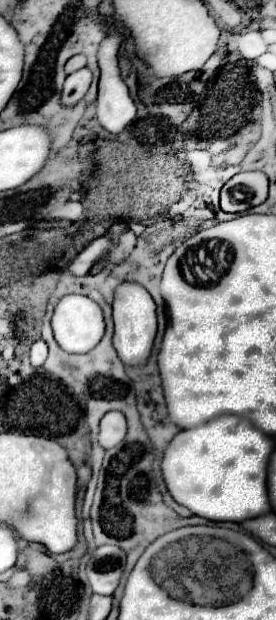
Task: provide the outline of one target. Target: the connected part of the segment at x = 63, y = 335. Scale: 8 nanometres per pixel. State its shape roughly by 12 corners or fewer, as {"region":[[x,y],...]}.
{"region":[[66,295],[52,329],[66,353],[88,353],[104,335],[102,309]]}

